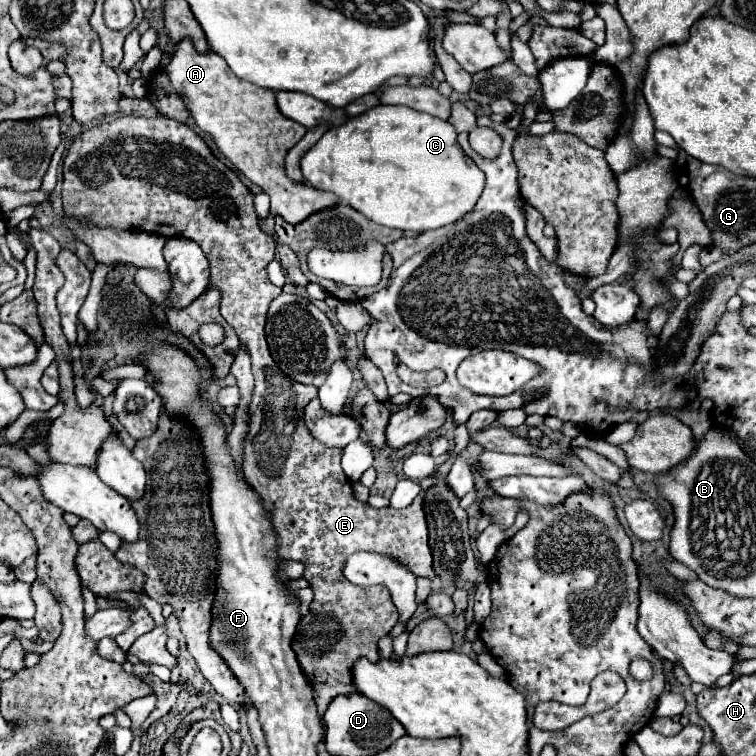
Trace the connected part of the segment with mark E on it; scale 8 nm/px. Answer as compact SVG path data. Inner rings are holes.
M121 116L109 122L101 122L83 130L67 150L63 160L63 208L67 214L75 214L75 218L91 218L95 226L101 228L117 228L117 230L145 230L165 238L183 236L197 242L209 260L211 276L207 288L215 288L221 292L219 310L221 316L235 328L241 342L251 356L253 376L255 376L255 392L251 402L251 422L249 422L249 438L245 440L245 480L257 492L263 502L265 514L277 532L277 556L281 560L303 562L305 572L303 578L309 582L313 590L311 612L299 620L297 632L293 638L293 652L297 662L313 686L313 698L319 710L319 716L325 714L331 700L339 694L355 692L351 668L359 658L369 658L377 662L381 656L377 646L369 646L369 630L385 630L385 634L397 624L397 610L393 608L388 589L381 585L361 588L353 586L343 576L345 558L353 552L379 552L385 554L403 566L407 566L415 576L423 576L417 580L415 600L425 604L431 594L431 582L435 578L431 568L431 550L427 544L427 522L425 522L425 498L419 494L411 506L403 510L385 508L375 510L369 504L355 500L351 480L345 476L341 468L341 450L333 450L323 446L319 440L307 432L303 410L309 400L317 396L317 388L303 386L293 382L285 374L279 372L279 366L273 362L267 340L265 340L265 318L269 302L281 294L281 288L273 286L267 278L267 264L275 258L275 242L271 236L263 234L257 224L257 214L253 208L253 194L243 186L237 174L227 168L221 160L217 160L209 146L197 136L191 128L167 120L165 116L155 118L133 118Z

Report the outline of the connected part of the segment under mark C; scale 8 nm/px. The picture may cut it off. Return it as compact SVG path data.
M381 104L371 112L367 110L365 114L351 118L339 128L327 130L321 140L301 158L301 172L309 184L319 190L333 192L345 206L353 206L369 220L387 228L415 234L437 230L461 220L469 210L473 210L485 188L485 174L461 150L455 128L445 120L407 106Z

